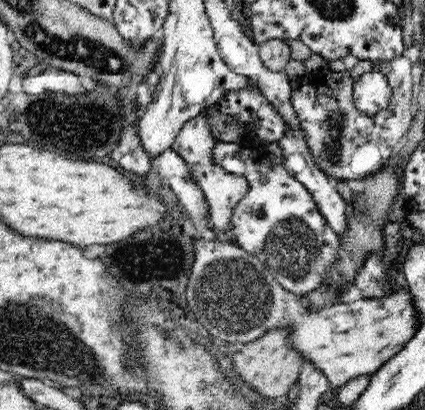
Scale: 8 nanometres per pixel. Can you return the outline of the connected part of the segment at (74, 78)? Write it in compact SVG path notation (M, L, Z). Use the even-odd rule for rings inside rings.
M62 69L44 70L38 76L28 76L22 80L22 90L26 94L38 95L62 90L66 94L82 94L88 91L88 80Z

